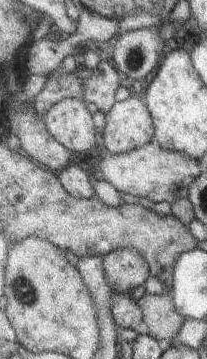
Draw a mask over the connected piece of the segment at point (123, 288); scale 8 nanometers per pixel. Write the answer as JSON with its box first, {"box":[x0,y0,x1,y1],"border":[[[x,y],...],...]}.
{"box":[103,249,149,293],"border":[[[119,249],[103,257],[112,292],[129,293],[147,282],[149,263],[135,249]]]}

